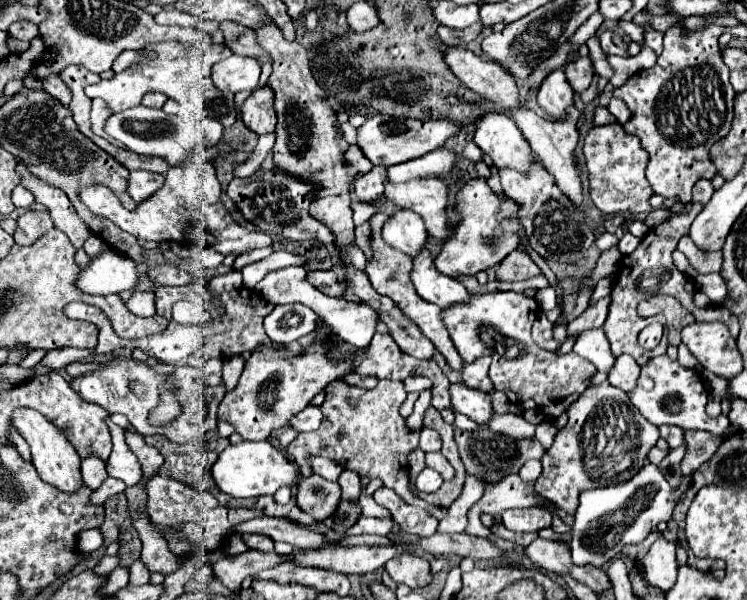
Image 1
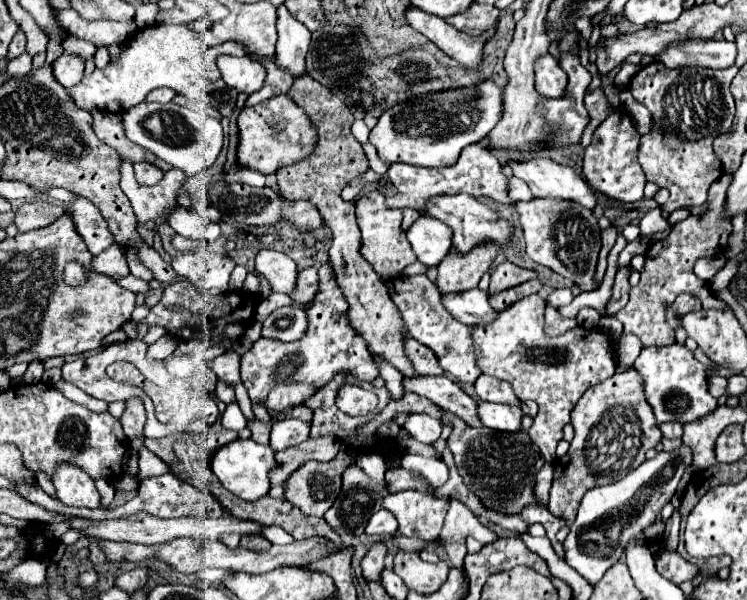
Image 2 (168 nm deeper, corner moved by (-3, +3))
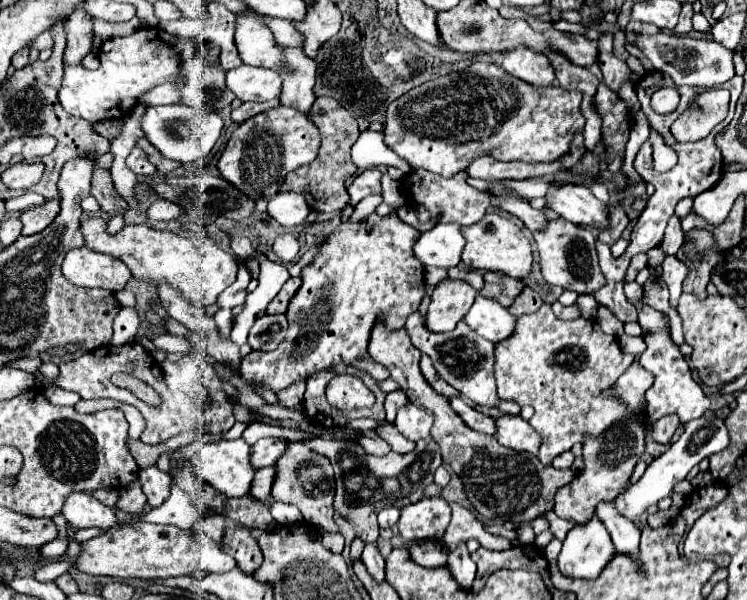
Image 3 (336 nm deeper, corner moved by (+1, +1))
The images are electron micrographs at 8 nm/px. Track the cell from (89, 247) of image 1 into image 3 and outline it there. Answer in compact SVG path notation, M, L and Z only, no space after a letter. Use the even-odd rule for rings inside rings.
M86 246L66 254L62 274L76 286L106 288L112 292L122 290L130 280L130 270L124 262L108 254L90 252Z

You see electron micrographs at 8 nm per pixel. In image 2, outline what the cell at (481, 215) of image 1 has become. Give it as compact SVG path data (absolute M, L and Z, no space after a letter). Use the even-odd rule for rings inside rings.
M484 244L474 248L470 254L458 254L450 252L440 264L438 264L438 280L436 286L440 294L458 294L464 290L478 288L480 278L488 272L492 260L500 252L498 246Z

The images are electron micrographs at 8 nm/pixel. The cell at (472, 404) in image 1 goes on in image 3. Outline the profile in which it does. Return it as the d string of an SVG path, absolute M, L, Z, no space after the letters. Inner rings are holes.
M512 414L496 418L496 440L512 450L528 450L532 454L536 454L536 448L540 446L534 428L522 416Z

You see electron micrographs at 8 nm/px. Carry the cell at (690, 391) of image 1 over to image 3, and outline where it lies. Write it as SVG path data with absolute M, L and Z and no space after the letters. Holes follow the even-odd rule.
M638 302L636 308L638 308L638 322L646 330L644 340L646 340L646 346L648 346L642 352L642 356L638 358L638 362L640 362L640 366L644 370L654 374L654 384L646 392L650 420L656 422L656 420L660 420L662 416L668 416L668 414L676 414L680 418L680 422L690 422L694 418L700 418L710 408L710 400L702 392L700 384L692 378L692 370L690 370L686 358L682 356L680 348L672 342L672 338L668 334L668 328L666 328L666 324L662 320L662 314L656 312L654 308L650 308L644 302ZM644 318L652 318L652 320L644 324Z

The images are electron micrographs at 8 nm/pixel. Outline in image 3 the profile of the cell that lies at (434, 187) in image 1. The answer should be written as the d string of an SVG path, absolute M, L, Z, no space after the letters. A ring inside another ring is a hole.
M486 212L480 222L470 226L460 226L460 230L462 230L462 236L466 238L466 246L462 250L462 262L466 266L480 268L480 270L498 270L520 280L530 272L530 264L532 264L530 242L510 218L504 218L496 212ZM510 252L522 252L522 258L510 256Z

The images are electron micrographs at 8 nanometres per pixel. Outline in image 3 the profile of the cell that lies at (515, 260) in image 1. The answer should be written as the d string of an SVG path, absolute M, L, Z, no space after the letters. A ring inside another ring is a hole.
M486 272L484 274L484 288L480 296L492 298L502 306L510 306L512 300L522 292L524 282L514 280L510 276L504 276L502 272Z

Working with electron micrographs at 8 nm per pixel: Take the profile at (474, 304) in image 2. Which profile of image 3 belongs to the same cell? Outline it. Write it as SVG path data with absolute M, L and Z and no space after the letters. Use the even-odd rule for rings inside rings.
M476 296L472 308L464 316L464 322L490 342L500 342L508 338L514 328L514 316L504 306L484 296Z

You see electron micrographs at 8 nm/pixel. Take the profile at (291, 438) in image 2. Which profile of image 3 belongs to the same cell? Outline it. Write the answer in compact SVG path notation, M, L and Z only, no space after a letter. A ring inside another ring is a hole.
M262 438L252 446L254 468L264 468L276 464L276 460L286 452L288 440L284 438Z

